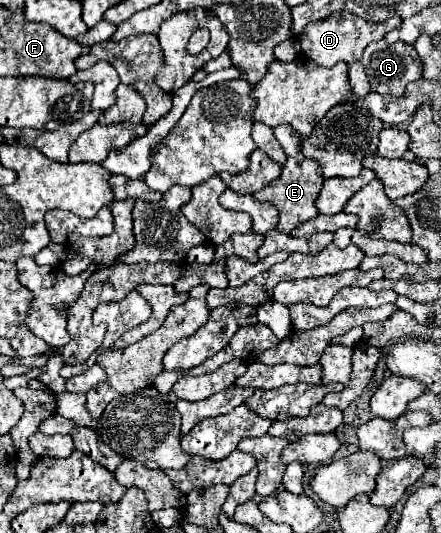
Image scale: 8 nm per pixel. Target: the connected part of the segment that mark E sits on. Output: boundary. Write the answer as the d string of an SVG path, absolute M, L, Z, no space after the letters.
M287 124L285 126L277 126L275 128L275 136L279 140L279 144L283 146L285 154L287 154L287 162L283 164L281 168L281 176L273 182L273 184L267 184L265 188L257 190L253 194L255 200L259 202L269 202L273 204L277 210L279 210L279 224L277 224L277 230L283 232L283 234L291 234L291 230L301 224L301 222L307 222L311 218L315 218L319 212L315 208L315 200L321 192L321 186L323 186L323 176L319 172L319 164L315 160L309 160L303 152L301 152L301 142L303 138L299 138L293 128L289 128Z

